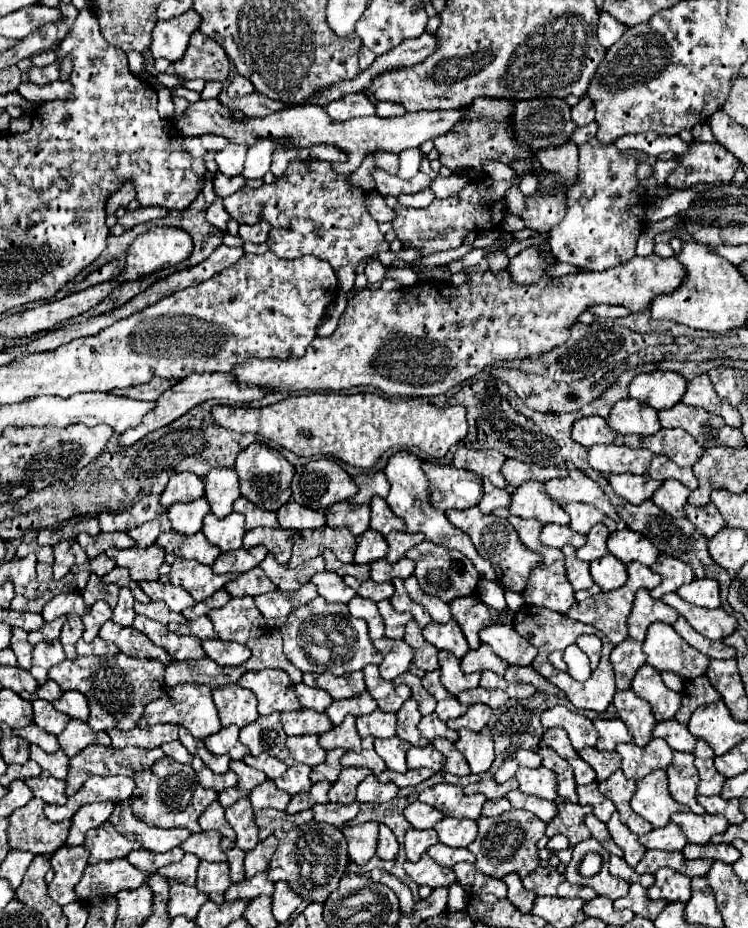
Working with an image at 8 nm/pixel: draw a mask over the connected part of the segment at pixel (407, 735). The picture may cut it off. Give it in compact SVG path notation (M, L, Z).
M407 699L403 703L403 707L397 711L397 737L399 739L405 739L409 741L411 745L415 747L425 747L429 745L429 739L425 739L419 729L417 729L417 723L421 719L421 713L419 713L419 705L415 703L415 699Z

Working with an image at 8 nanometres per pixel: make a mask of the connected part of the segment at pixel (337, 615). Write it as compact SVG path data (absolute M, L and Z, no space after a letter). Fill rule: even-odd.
M317 597L311 603L293 609L285 625L281 627L281 635L285 641L285 657L303 673L329 671L331 675L339 677L345 673L361 671L369 663L381 665L383 661L369 639L367 623L349 615L347 605L327 603L323 597Z

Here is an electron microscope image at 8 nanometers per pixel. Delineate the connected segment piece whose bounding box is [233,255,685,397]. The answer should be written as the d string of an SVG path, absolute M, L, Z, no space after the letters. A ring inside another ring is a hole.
M657 255L633 257L631 261L611 267L607 271L579 271L557 279L519 285L507 275L507 269L493 273L469 273L467 283L457 287L449 281L423 279L413 287L397 289L391 293L363 289L349 303L333 335L315 337L305 357L301 359L247 359L233 369L233 375L249 385L271 387L271 391L341 391L359 385L373 385L385 395L393 397L431 397L461 385L465 379L477 375L495 361L513 361L543 355L569 339L571 327L577 317L591 305L625 305L633 313L645 311L651 301L661 293L675 291L685 277L683 265L675 259L661 259Z

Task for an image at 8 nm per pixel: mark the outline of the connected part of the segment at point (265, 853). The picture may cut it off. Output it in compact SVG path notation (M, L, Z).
M271 835L271 837L259 841L257 847L247 853L247 857L245 857L247 879L251 879L253 875L257 875L257 873L261 873L261 871L267 871L269 861L271 861L275 849L277 849L277 839Z

